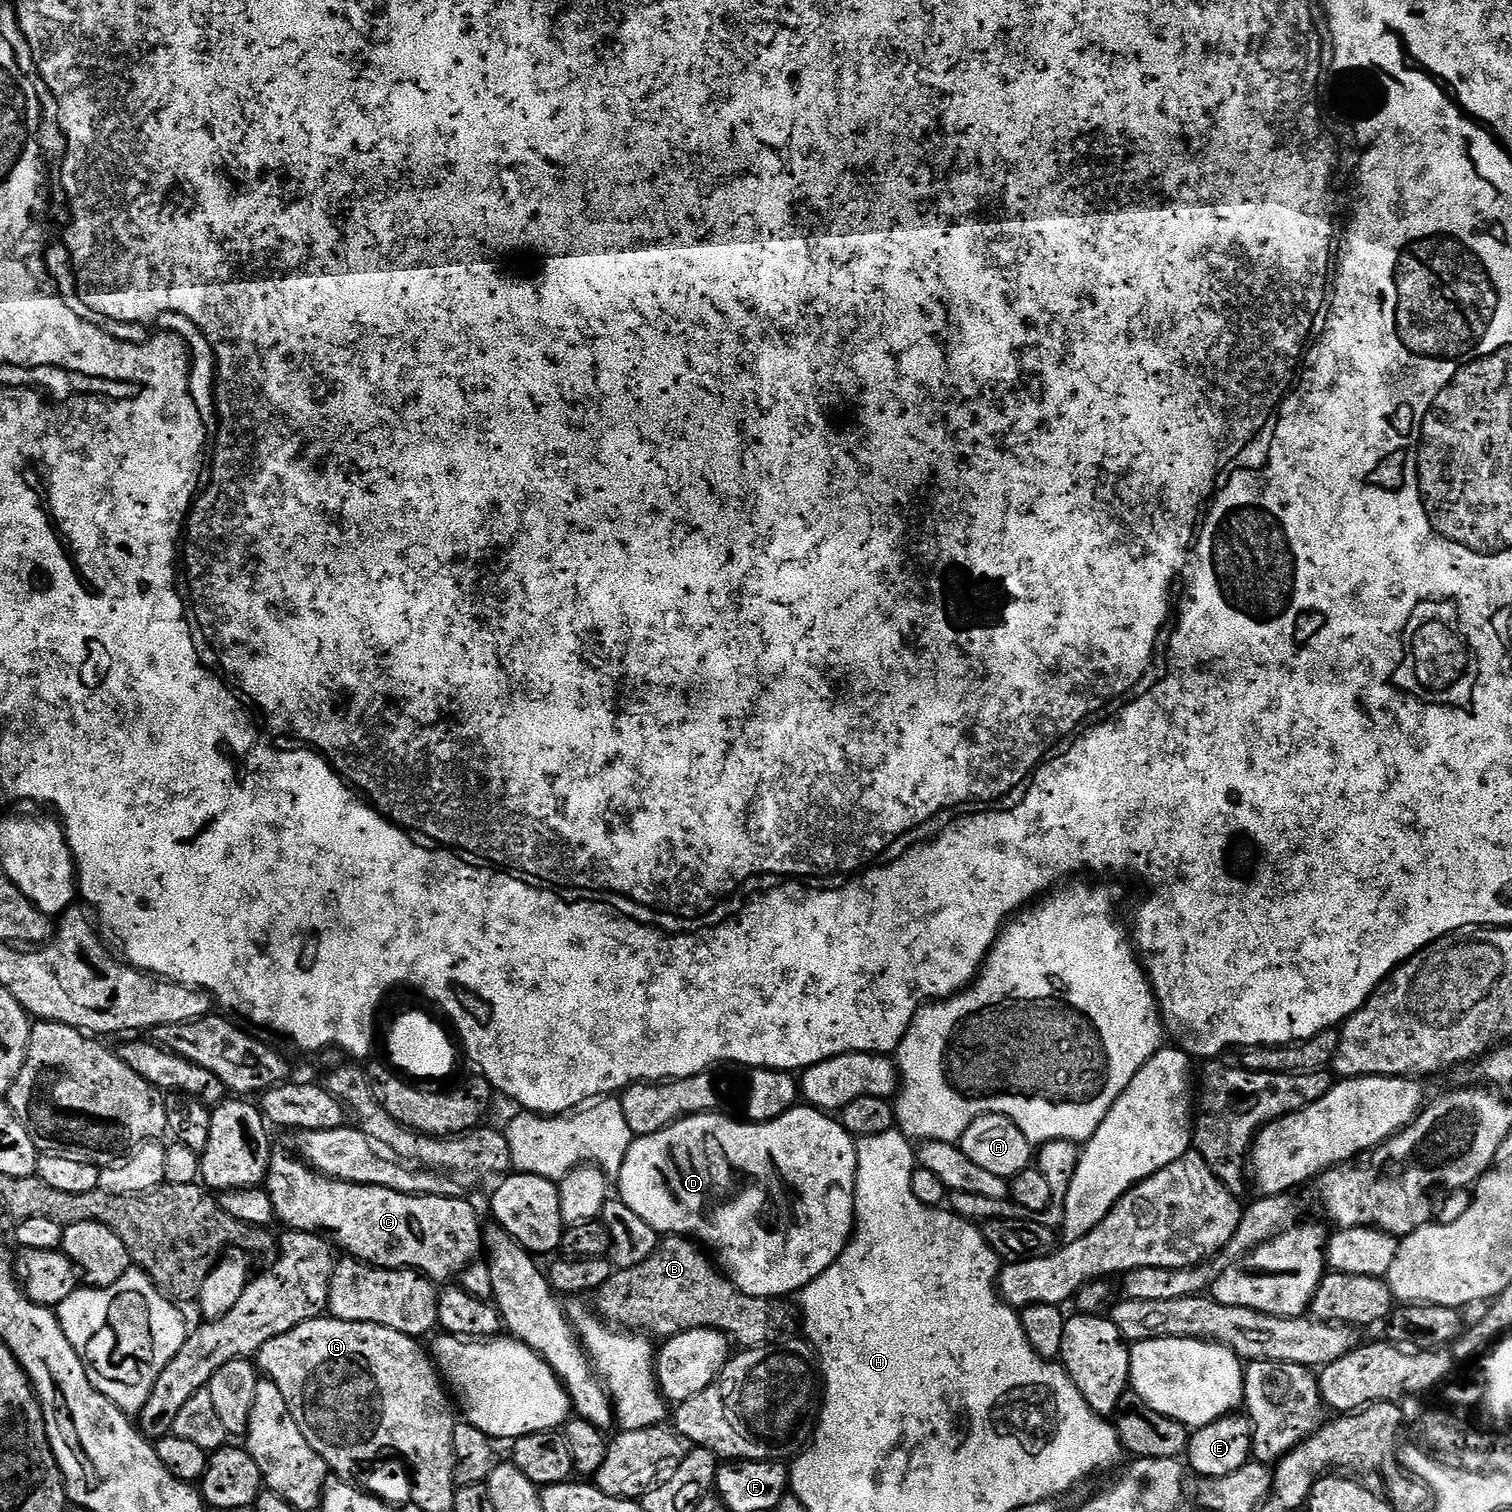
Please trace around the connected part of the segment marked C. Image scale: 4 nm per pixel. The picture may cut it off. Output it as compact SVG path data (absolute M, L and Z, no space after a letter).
M273 1151L269 1162L266 1191L276 1211L276 1220L293 1232L319 1232L337 1249L345 1248L349 1257L378 1268L411 1268L433 1282L459 1277L464 1267L473 1264L484 1246L484 1228L476 1208L467 1198L408 1195L382 1186L366 1186L335 1180L315 1172L295 1155Z

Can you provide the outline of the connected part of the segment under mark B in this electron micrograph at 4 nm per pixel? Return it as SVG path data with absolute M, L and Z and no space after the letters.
M668 1234L661 1239L654 1254L646 1258L646 1262L613 1271L606 1286L602 1286L594 1296L594 1308L600 1319L617 1329L632 1334L647 1334L652 1338L713 1328L735 1343L737 1340L745 1349L779 1344L789 1339L795 1328L797 1331L797 1313L793 1309L792 1313L783 1299L747 1296L695 1246L691 1239Z

